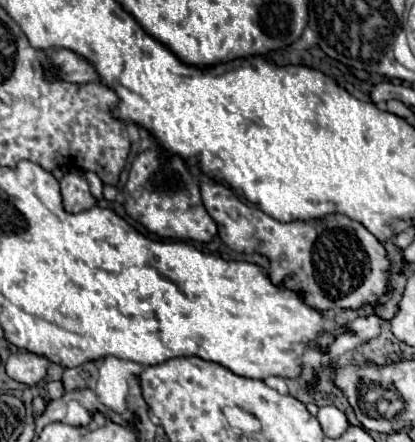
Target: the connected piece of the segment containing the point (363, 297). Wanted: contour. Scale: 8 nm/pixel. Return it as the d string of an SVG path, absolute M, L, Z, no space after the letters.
M199 173L199 181L203 189L203 203L207 205L207 213L217 221L221 241L237 253L265 255L273 265L269 275L271 283L281 283L277 287L295 291L309 307L321 313L335 307L379 307L379 299L391 293L391 261L387 251L383 243L359 221L333 213L323 219L283 223L265 215L255 205L249 207L229 187L207 177L205 173Z

